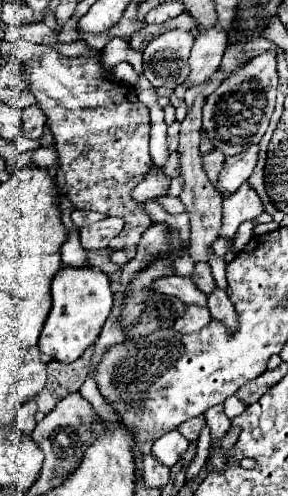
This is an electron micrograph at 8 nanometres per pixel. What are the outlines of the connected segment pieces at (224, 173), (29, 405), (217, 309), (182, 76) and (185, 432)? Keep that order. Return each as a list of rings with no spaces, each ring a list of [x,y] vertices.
[[[249,147],[249,151],[241,153],[241,155],[225,157],[223,169],[219,171],[217,185],[215,185],[217,193],[223,199],[233,195],[241,187],[241,183],[245,183],[251,177],[255,163],[257,163],[257,153],[259,153],[259,147]]]
[[[33,399],[23,401],[17,409],[17,417],[13,425],[23,433],[31,433],[35,429],[35,413],[37,413],[37,403]]]
[[[215,289],[213,293],[209,293],[209,299],[207,299],[207,307],[213,315],[213,319],[217,319],[219,323],[225,323],[227,329],[233,333],[237,331],[237,313],[233,309],[233,303],[229,301],[227,293],[223,289]]]
[[[173,29],[155,37],[143,51],[143,75],[153,87],[181,85],[189,75],[189,51],[193,47],[193,33]]]
[[[199,415],[199,417],[193,417],[193,419],[185,421],[185,423],[181,423],[181,427],[179,427],[177,431],[179,431],[185,439],[189,439],[189,441],[197,441],[203,425],[205,425],[205,417]]]

